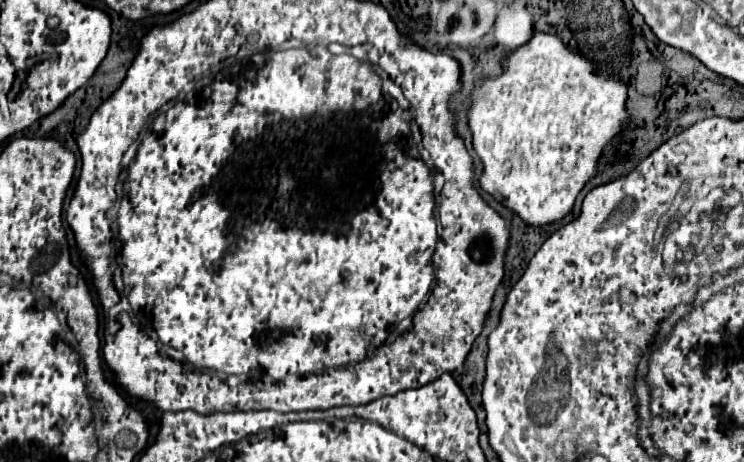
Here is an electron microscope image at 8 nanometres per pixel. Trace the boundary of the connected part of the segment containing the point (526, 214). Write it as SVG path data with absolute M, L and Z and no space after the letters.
M536 32L528 44L524 44L522 48L518 48L516 52L512 52L508 56L508 62L504 64L504 74L500 78L496 78L492 82L486 80L472 94L472 104L470 104L470 130L472 130L474 150L476 150L476 154L480 156L482 164L484 164L484 172L480 176L480 186L486 192L490 192L498 202L502 202L504 206L508 206L510 210L514 210L528 224L542 226L542 224L548 224L548 222L562 220L572 210L572 204L574 204L578 192L594 176L594 172L596 172L596 160L598 160L602 148L614 136L618 136L622 132L622 126L628 120L628 114L624 110L624 102L626 102L626 86L622 82L596 74L596 64L592 64L584 56L576 54L576 50L568 50L568 46L564 46L558 36Z

